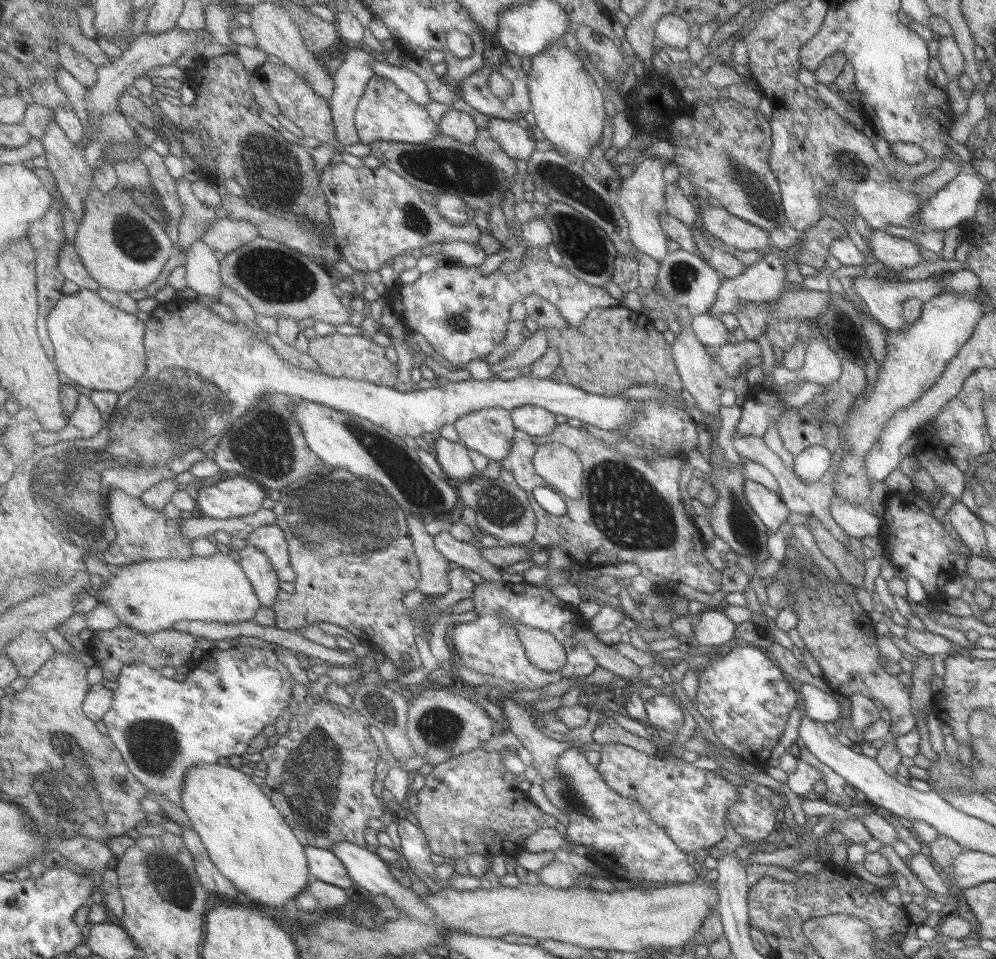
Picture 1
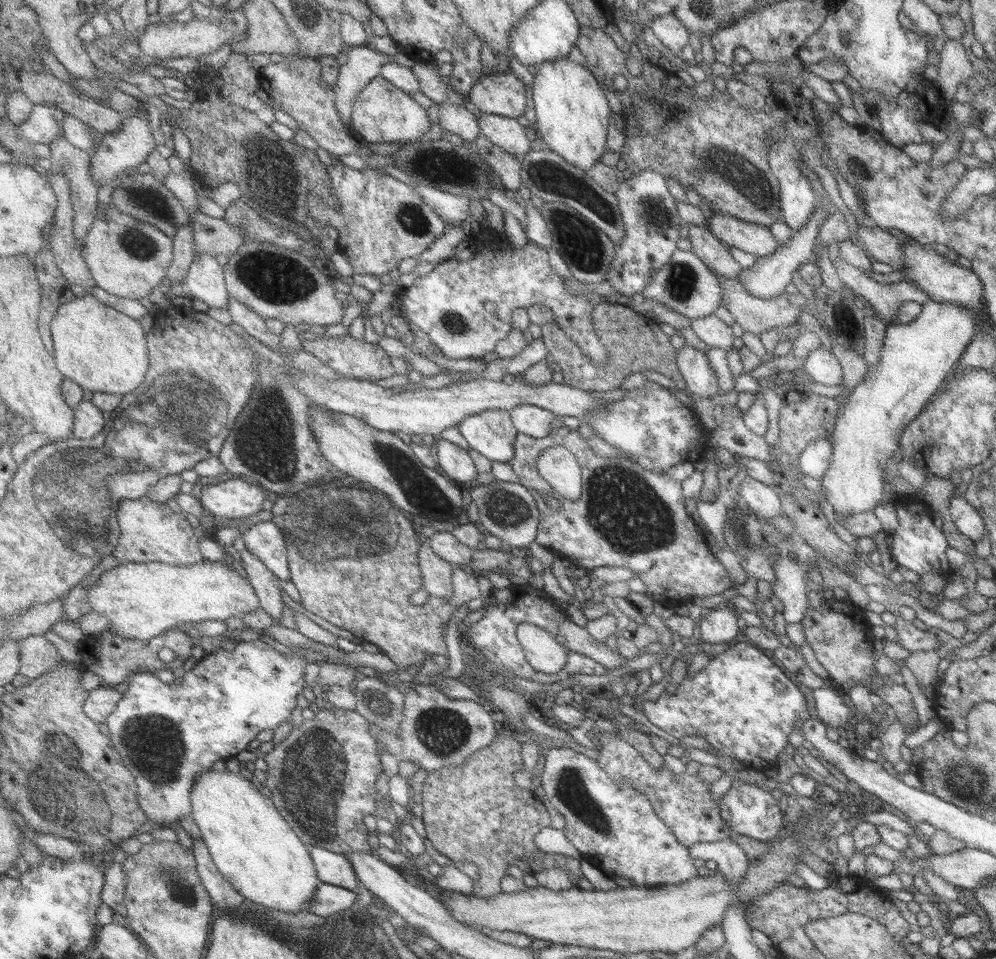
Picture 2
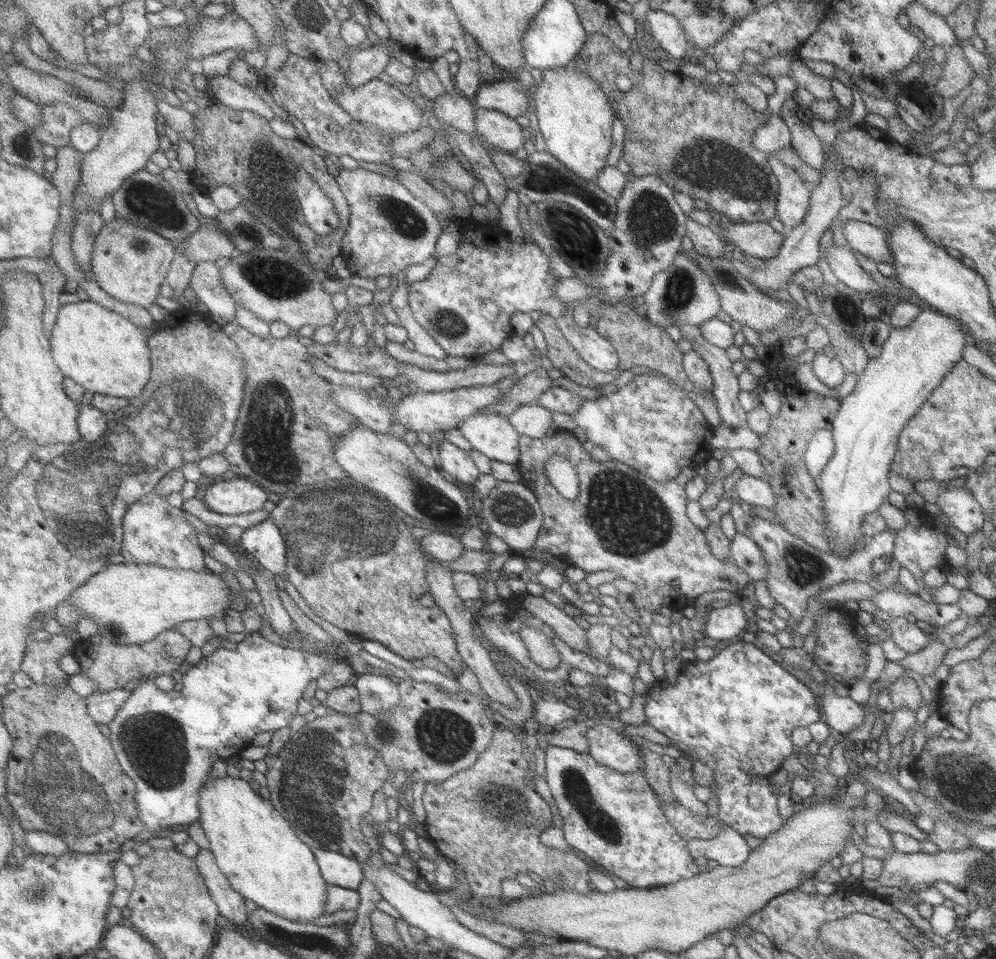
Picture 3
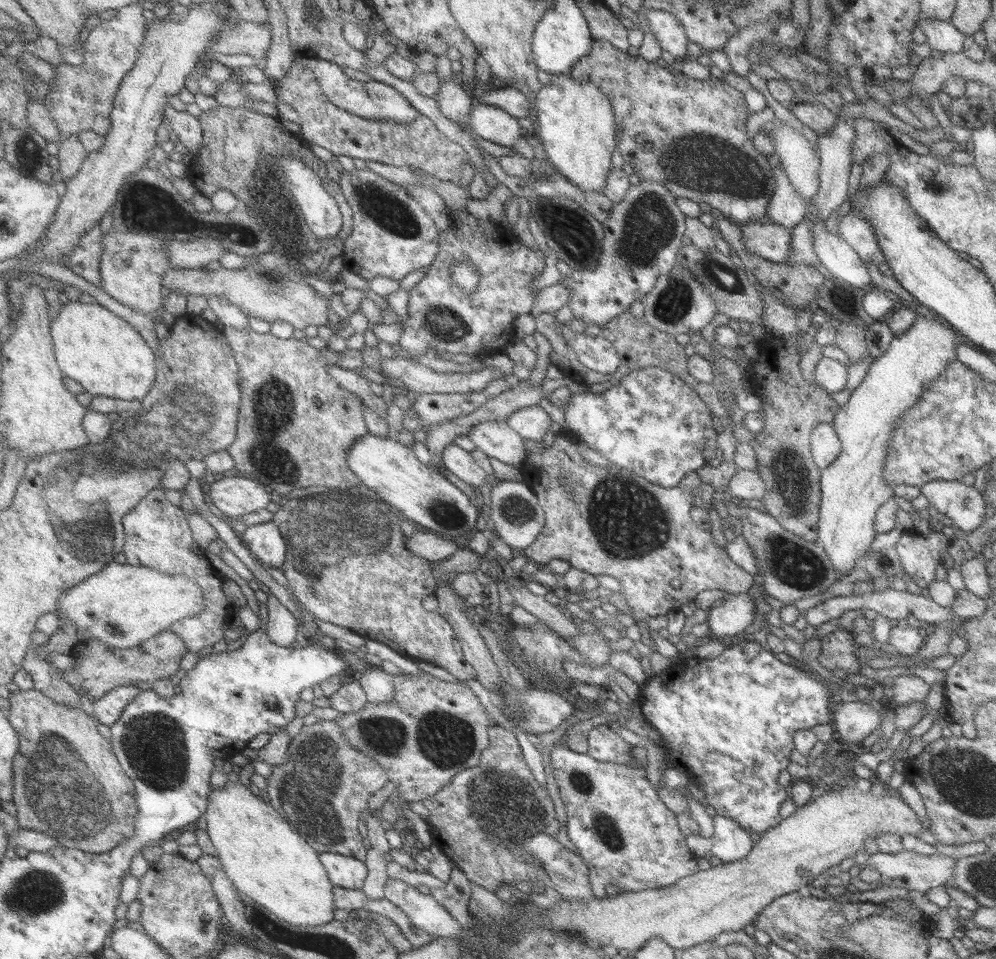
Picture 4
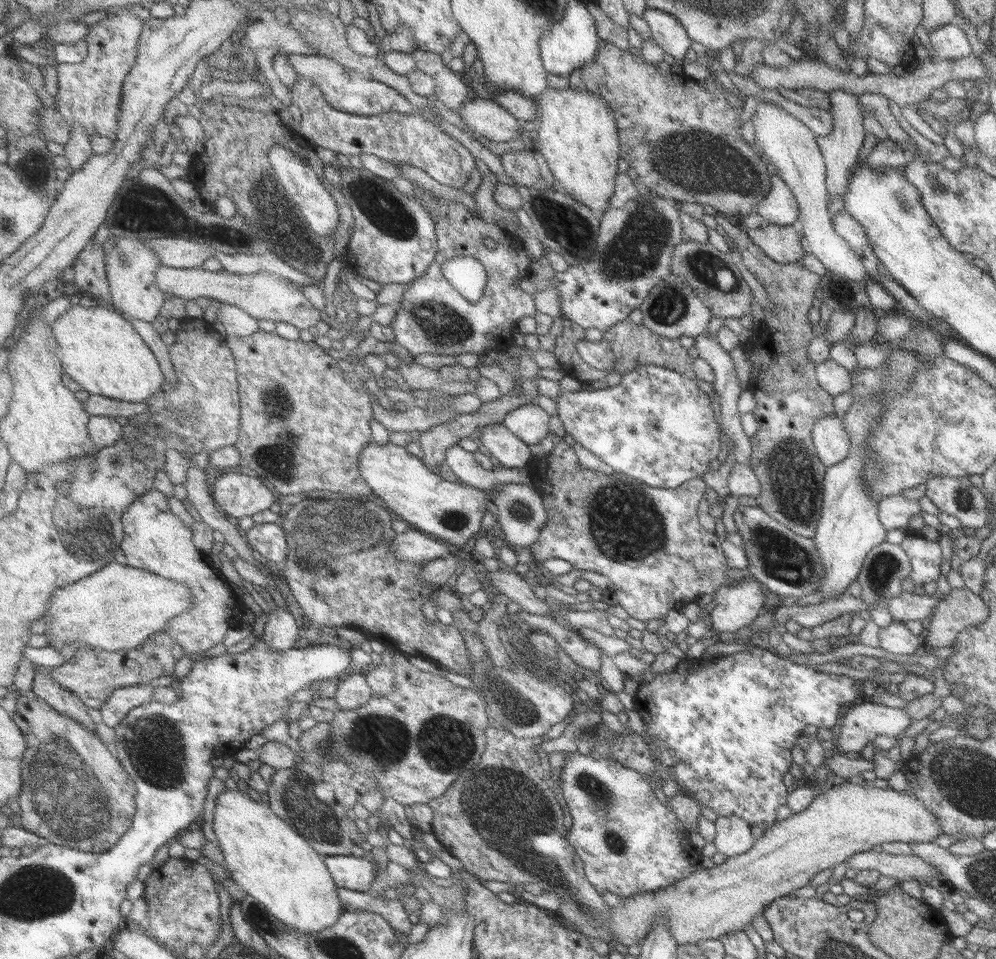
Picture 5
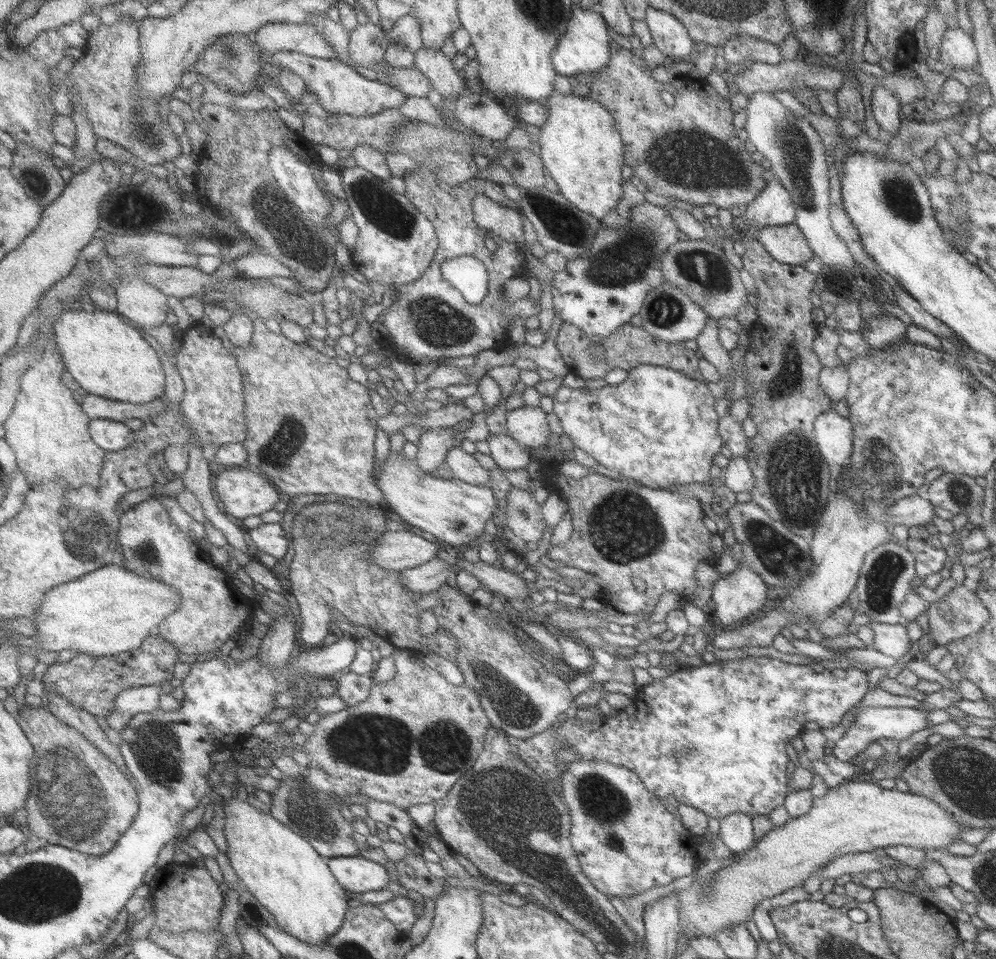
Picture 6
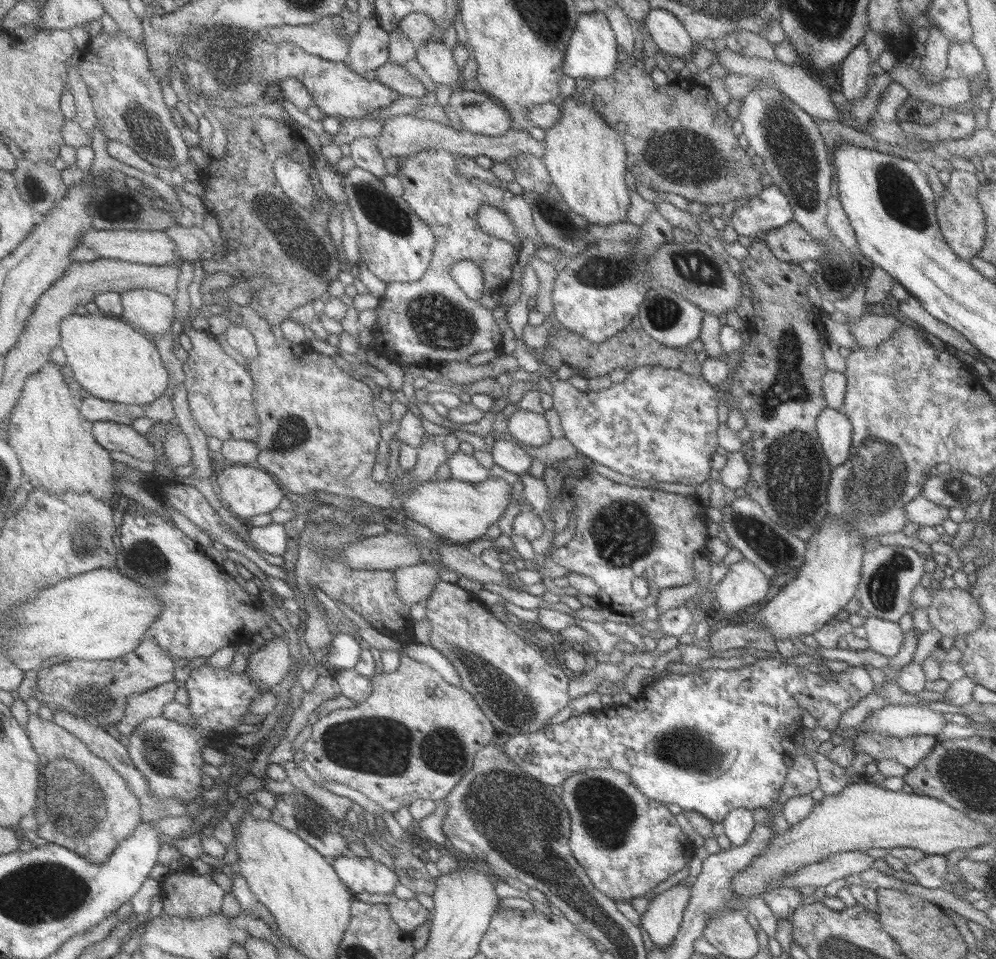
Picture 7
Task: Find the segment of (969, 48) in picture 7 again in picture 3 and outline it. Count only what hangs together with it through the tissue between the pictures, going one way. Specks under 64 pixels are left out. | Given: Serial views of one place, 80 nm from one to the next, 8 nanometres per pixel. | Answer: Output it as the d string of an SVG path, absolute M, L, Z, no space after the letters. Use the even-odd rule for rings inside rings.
M916 1L905 7L904 14L907 16L908 24L915 26L917 30L920 29L926 38L933 40L935 46L941 46L941 48L947 50L947 48L959 42L943 17L931 14Z

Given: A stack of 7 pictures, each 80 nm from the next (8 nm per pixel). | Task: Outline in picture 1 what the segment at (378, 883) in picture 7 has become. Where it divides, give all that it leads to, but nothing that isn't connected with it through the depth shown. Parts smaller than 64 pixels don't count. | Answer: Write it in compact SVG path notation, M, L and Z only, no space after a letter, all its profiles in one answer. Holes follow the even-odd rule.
M306 847L309 868L317 880L338 886L348 892L357 892L357 884L349 876L344 862L329 848Z

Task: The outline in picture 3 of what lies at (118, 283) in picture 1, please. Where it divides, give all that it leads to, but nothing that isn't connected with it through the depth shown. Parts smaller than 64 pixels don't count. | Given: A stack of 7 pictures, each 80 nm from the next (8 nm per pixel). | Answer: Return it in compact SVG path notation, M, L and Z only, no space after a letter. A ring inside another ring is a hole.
M115 217L105 224L95 241L91 272L95 282L113 298L149 308L155 304L175 256L175 246L167 238Z

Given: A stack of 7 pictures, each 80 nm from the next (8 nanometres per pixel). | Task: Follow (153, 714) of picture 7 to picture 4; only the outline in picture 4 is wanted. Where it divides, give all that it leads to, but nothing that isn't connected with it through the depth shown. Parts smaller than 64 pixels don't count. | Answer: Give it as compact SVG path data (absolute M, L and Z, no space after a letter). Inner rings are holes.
M121 686L110 691L105 697L93 702L94 718L103 725L111 728L121 719L127 706L131 705L139 695L140 686Z

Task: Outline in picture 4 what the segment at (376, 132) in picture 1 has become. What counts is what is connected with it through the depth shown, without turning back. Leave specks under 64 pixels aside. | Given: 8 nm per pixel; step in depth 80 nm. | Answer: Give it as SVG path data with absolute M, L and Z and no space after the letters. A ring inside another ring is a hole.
M296 56L299 64L308 68L317 82L321 85L327 98L343 110L358 117L378 121L395 121L398 123L410 123L420 116L420 112L403 96L398 90L395 90L388 84L383 84L375 79L369 81L359 81L349 78L341 69L339 64L330 60L320 58L305 58Z

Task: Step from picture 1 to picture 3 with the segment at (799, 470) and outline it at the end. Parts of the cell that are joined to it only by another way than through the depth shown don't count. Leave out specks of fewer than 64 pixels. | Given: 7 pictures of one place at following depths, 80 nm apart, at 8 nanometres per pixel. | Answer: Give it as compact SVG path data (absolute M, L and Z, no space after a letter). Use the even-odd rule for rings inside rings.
M816 430L808 440L802 459L813 478L818 478L821 469L824 468L829 458L831 458L833 449L834 444L830 430Z

